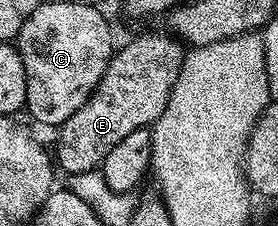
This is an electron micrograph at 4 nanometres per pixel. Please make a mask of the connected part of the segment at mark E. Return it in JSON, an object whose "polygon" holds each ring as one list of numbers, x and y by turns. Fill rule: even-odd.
{"polygon":[[145,33,114,52,107,71,103,71,103,79,99,79,87,103,83,103,83,107,56,130,55,161,60,172,62,169,63,174,70,175,100,169,103,159,107,159,107,154,126,135,131,135,131,131,149,129,159,115,163,115,163,107,167,107,171,87,175,87,175,79,179,79,187,52,178,38,164,36]]}

